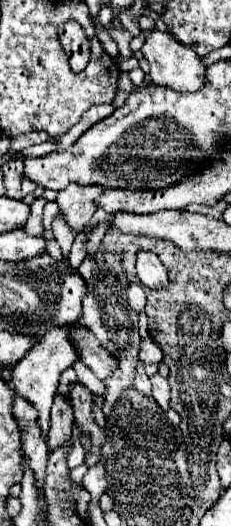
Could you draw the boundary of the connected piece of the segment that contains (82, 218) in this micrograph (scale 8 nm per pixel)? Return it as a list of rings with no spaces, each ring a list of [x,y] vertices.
[[[69,185],[67,189],[63,189],[61,193],[57,193],[57,205],[59,205],[59,213],[63,215],[63,219],[67,221],[67,225],[71,227],[73,235],[77,235],[81,229],[85,229],[85,225],[89,223],[89,219],[95,213],[95,199],[105,191],[105,187],[101,185]]]

